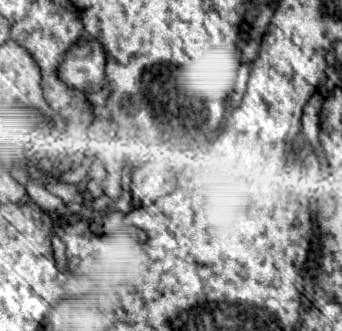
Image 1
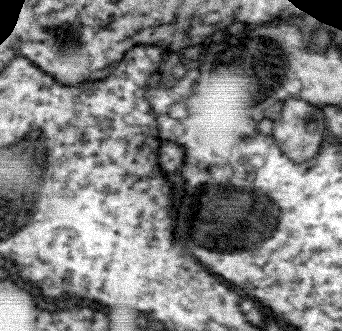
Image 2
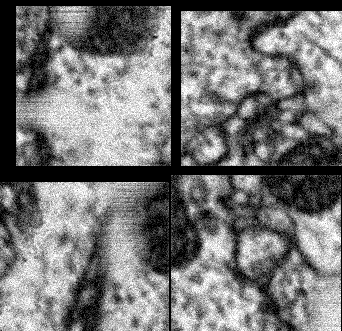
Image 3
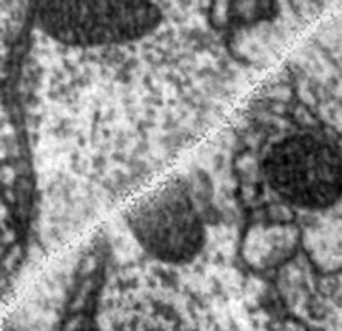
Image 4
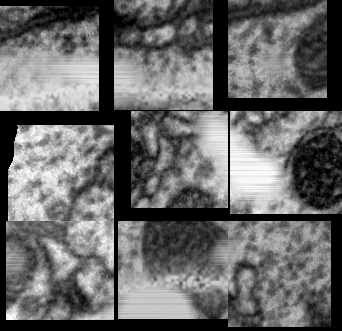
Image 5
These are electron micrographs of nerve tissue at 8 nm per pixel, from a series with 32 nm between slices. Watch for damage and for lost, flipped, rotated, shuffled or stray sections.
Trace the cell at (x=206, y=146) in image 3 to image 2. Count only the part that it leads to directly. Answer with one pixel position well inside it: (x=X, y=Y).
(x=172, y=155)

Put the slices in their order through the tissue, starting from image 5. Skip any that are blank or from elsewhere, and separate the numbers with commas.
5, 1, 3, 4, 2

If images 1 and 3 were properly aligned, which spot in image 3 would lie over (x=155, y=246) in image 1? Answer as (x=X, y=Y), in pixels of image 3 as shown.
(x=200, y=88)

